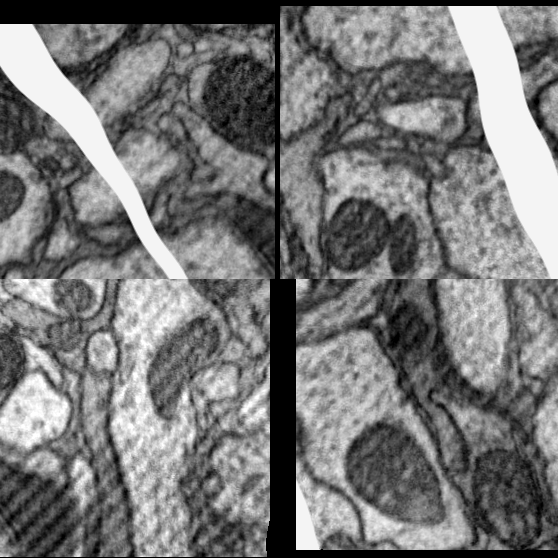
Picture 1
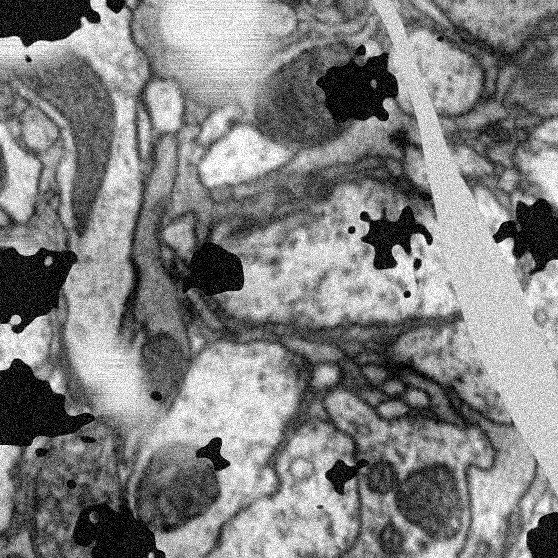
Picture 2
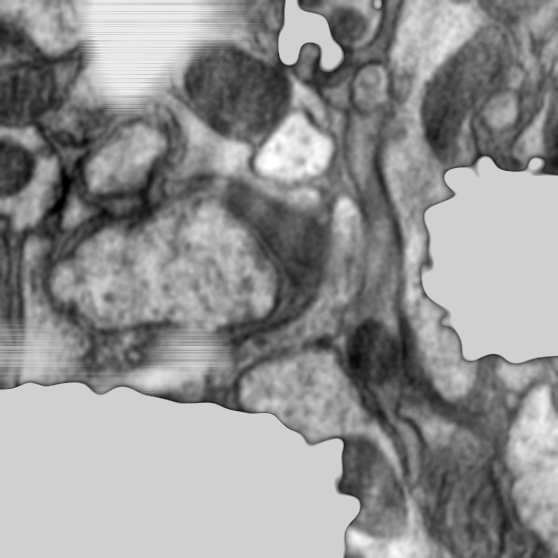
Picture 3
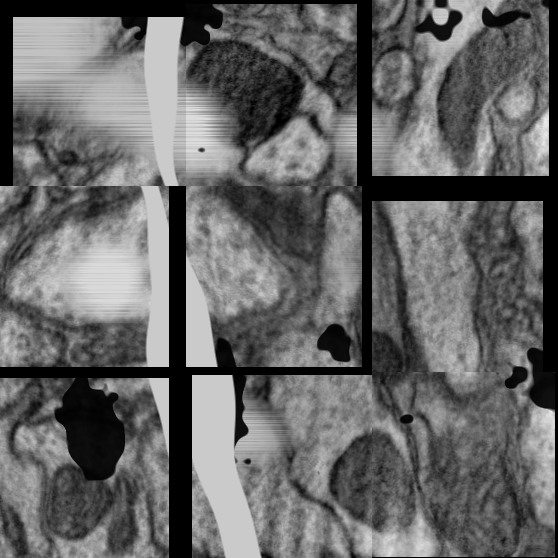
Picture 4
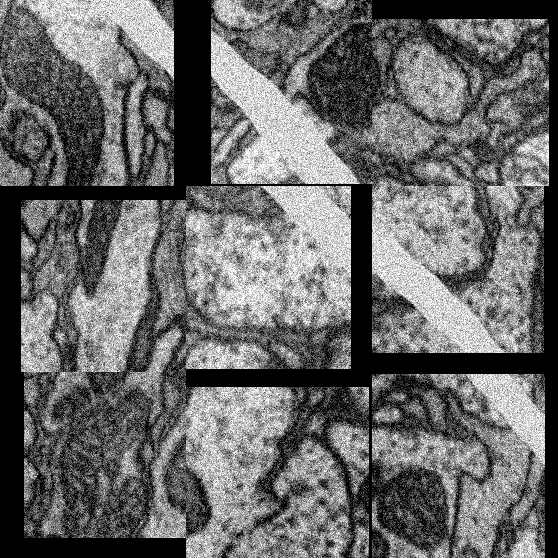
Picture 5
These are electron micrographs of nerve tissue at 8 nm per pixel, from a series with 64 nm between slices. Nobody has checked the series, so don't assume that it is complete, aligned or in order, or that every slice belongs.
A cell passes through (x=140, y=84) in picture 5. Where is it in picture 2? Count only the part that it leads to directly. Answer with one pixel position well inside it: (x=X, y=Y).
(x=144, y=127)

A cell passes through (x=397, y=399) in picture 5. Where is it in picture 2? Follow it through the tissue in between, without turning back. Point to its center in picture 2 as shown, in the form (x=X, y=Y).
(x=395, y=387)

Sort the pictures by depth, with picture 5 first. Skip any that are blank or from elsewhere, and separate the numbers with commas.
5, 2, 4, 3, 1

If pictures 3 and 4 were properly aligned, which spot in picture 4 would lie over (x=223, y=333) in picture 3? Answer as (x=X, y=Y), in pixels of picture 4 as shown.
(x=236, y=324)

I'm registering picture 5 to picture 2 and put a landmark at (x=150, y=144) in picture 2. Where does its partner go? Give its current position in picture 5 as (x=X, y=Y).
(x=143, y=148)

